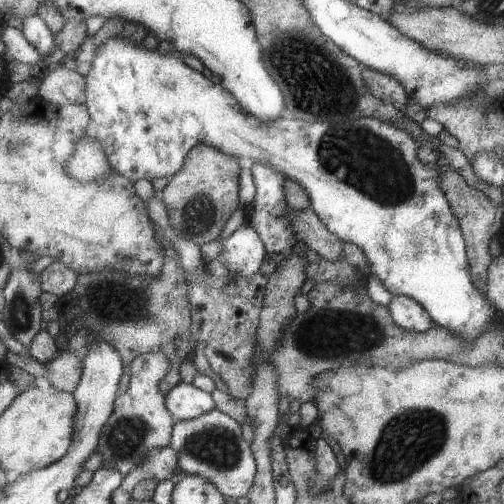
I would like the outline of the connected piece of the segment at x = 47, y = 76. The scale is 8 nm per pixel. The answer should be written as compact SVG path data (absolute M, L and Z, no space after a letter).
M63 65L51 67L42 72L40 96L58 106L87 103L85 76L69 70Z

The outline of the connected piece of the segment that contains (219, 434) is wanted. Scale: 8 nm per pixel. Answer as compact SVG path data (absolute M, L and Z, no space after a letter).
M216 408L191 420L174 422L168 448L177 456L179 475L197 474L209 480L226 500L232 502L251 490L256 470L249 444L243 439L240 424Z

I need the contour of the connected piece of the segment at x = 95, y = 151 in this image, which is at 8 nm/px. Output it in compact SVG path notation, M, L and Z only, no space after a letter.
M91 135L79 140L75 154L67 160L67 170L81 182L98 182L111 172L111 168L101 142Z

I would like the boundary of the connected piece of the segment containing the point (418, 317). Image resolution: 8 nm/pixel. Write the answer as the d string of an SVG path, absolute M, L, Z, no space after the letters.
M396 295L386 306L390 311L394 324L407 331L427 331L433 327L433 322L423 307L419 306L413 298Z

